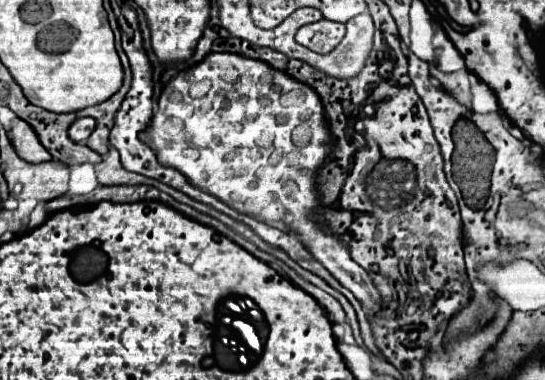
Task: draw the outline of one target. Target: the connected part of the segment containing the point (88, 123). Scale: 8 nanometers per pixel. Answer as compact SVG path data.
M77 118L71 126L69 126L69 138L73 142L85 142L85 138L89 138L89 134L93 132L93 118Z

